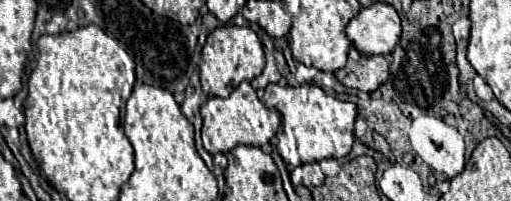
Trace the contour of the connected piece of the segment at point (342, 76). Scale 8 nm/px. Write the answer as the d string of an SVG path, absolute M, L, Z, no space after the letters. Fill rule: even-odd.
M352 47L346 67L338 69L334 75L344 87L372 93L388 79L388 61L382 55L364 57Z

